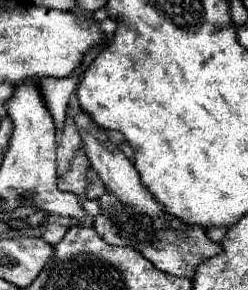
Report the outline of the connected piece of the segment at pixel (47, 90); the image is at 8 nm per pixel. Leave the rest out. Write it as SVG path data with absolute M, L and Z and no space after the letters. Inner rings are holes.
M45 77L45 79L39 79L39 87L41 87L41 93L47 101L47 109L51 111L51 115L55 119L57 129L63 129L65 109L67 109L67 103L69 103L75 87L77 87L77 79Z

